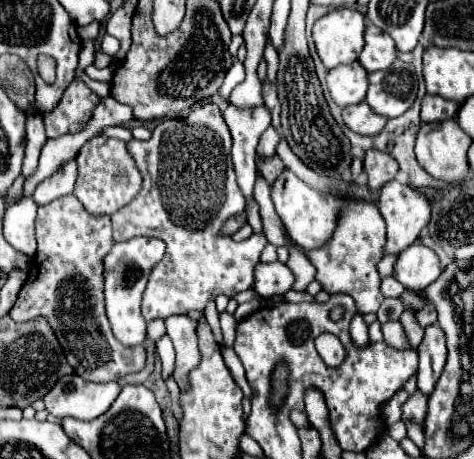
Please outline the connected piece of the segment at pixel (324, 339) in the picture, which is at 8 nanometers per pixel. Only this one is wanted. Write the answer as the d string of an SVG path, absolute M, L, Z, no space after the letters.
M321 334L315 338L315 348L327 366L339 366L345 358L345 348L335 334Z

